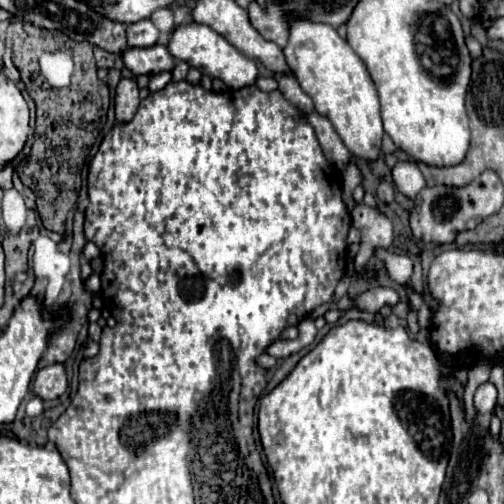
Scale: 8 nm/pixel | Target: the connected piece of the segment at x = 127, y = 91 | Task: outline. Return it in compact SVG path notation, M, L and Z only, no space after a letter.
M122 78L118 88L116 88L116 120L118 122L128 122L136 114L136 108L140 104L138 96L138 86L136 78Z

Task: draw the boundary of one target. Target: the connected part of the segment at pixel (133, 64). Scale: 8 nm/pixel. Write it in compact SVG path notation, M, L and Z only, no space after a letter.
M154 44L150 48L128 48L122 52L122 60L134 76L148 72L158 74L174 68L174 58L170 56L168 48L162 44Z

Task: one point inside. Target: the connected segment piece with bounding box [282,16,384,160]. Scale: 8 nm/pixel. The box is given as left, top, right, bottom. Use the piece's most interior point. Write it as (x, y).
(328, 70)

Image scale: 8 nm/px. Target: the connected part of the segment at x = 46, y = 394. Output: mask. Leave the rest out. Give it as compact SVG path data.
M52 364L46 368L40 368L36 372L32 390L36 396L40 396L42 400L54 400L58 396L62 396L68 388L68 380L66 380L66 372L62 364Z

